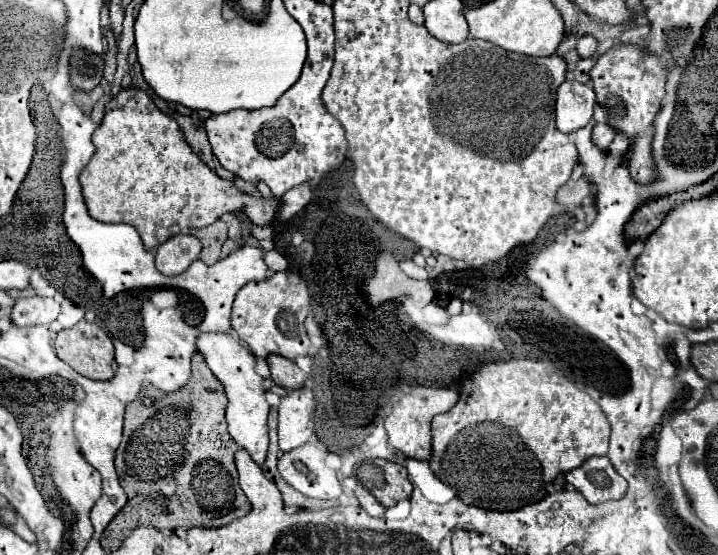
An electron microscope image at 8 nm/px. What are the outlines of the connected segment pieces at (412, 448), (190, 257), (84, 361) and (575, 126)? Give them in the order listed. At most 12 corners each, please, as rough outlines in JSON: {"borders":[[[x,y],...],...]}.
{"borders":[[[415,386],[385,418],[389,446],[431,458],[431,420],[459,392]],[[177,234],[155,252],[165,276],[185,272],[201,254],[201,242]],[[81,320],[55,338],[57,356],[93,380],[113,378],[113,342]],[[563,82],[555,104],[557,128],[567,134],[593,118],[593,88]]]}

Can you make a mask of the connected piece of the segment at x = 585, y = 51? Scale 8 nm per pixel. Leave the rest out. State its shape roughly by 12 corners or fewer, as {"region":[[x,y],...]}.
{"region":[[593,36],[577,40],[579,58],[591,58],[597,50]]}

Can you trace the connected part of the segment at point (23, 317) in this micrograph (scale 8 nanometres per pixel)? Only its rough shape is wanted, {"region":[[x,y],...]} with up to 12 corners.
{"region":[[17,298],[15,326],[51,324],[57,318],[51,298]]}

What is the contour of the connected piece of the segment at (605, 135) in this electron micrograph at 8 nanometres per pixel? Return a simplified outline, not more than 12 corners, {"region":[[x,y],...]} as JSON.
{"region":[[607,122],[593,128],[593,142],[605,150],[613,142],[615,128]]}

